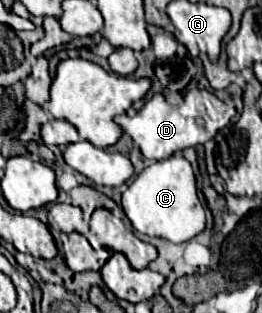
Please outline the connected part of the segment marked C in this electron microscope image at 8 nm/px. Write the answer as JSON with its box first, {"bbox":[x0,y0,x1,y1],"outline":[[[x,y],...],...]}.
{"bbox":[121,154,205,244],"outline":[[[179,154],[167,160],[159,160],[147,166],[139,176],[135,176],[135,180],[123,192],[121,206],[133,228],[151,238],[163,238],[173,244],[183,244],[205,230],[205,210],[197,196],[193,168]]]}

